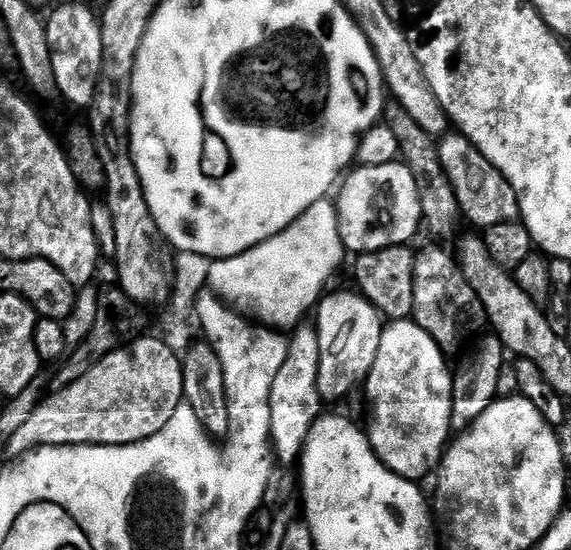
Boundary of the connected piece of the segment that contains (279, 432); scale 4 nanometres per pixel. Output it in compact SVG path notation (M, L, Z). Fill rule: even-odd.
M313 325L300 326L293 331L295 334L290 342L290 350L286 360L278 372L273 373L269 394L270 437L273 451L277 457L301 457L307 432L322 412L322 408L320 408L322 399L316 386L320 360L317 334ZM298 374L302 374L302 382L298 382Z

